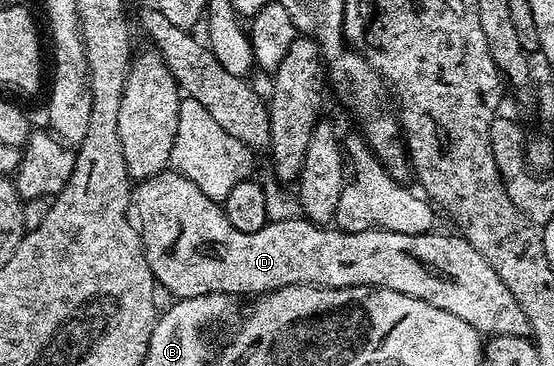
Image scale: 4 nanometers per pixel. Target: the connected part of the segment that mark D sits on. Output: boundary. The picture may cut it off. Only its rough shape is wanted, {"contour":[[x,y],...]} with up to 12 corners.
{"contour":[[174,170],[134,185],[175,300],[388,288],[487,338],[531,335],[462,234],[256,232]]}

